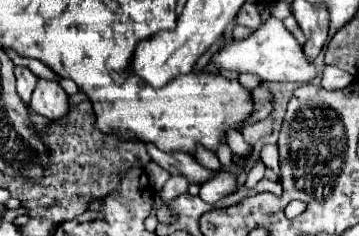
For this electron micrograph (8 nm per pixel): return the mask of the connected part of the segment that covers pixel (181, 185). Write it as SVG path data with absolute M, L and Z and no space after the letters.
M170 177L170 181L166 181L166 185L160 191L160 197L164 199L164 203L168 203L186 191L188 191L188 179L186 177Z

